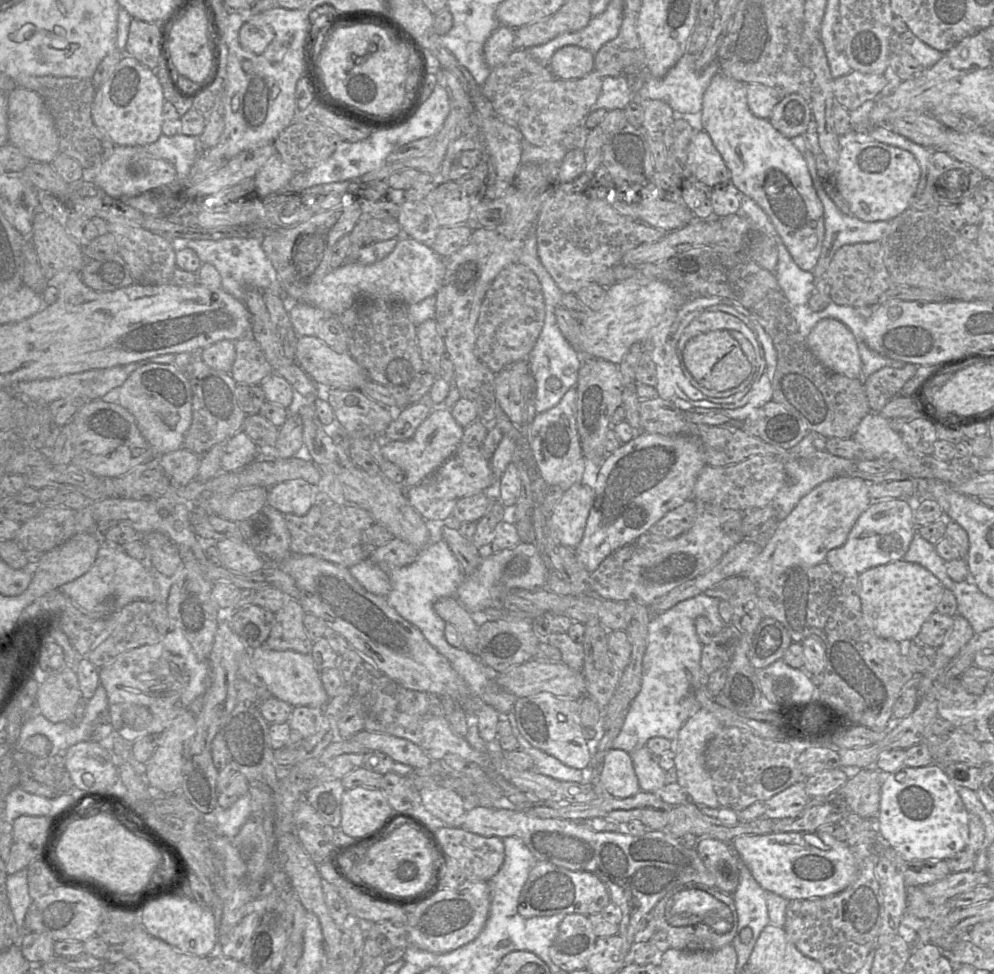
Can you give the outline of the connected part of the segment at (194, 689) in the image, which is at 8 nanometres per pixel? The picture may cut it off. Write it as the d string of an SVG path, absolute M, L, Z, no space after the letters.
M171 629L159 642L127 650L99 668L100 685L104 687L109 722L125 740L134 742L148 734L161 734L172 721L209 688L209 664L194 652L190 642L180 630Z

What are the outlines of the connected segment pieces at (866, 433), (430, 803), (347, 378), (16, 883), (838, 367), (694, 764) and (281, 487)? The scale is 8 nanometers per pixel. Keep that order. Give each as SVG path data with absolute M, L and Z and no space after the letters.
M870 412L857 426L852 439L872 451L877 459L905 460L911 450L900 433L894 431L888 419Z
M443 787L418 791L422 807L450 827L461 827L468 810L464 799L452 789Z
M315 336L298 339L295 363L322 389L359 389L369 380L348 352L337 353Z
M27 869L8 875L6 890L15 921L23 931L27 912L33 902L29 895Z
M823 319L806 339L813 355L828 369L852 379L861 379L862 361L858 340L836 319Z
M700 709L685 722L679 730L677 738L672 741L673 751L675 752L674 768L677 773L677 782L685 790L689 799L699 806L720 807L711 776L705 765L705 750L710 740L722 727L723 725L714 715Z
M303 479L289 480L268 488L267 505L283 515L305 515L314 503L316 493L321 491Z

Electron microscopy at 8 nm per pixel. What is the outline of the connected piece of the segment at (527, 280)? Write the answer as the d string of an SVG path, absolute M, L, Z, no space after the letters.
M521 263L506 266L491 282L481 304L476 324L476 356L495 374L514 362L526 360L544 319L544 298L536 274Z

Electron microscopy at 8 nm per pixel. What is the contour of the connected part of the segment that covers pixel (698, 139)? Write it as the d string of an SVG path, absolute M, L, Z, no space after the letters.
M697 131L687 148L691 175L711 188L731 183L731 174L705 131Z

